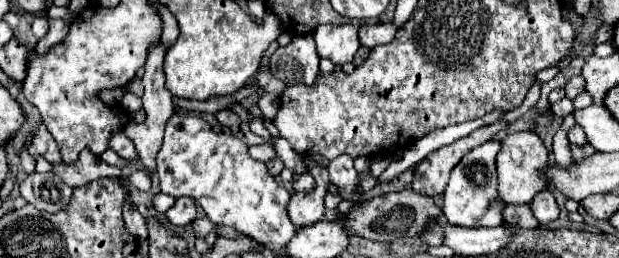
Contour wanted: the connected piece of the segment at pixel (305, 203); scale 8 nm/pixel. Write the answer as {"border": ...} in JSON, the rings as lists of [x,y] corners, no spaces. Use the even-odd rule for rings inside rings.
{"border":[[[323,166],[307,168],[315,178],[315,188],[311,192],[295,192],[287,204],[287,214],[295,228],[305,228],[325,218],[323,198],[327,194],[329,174]]]}

